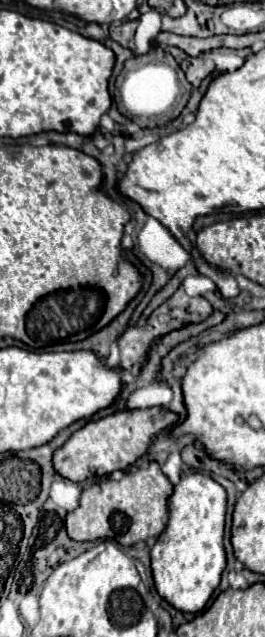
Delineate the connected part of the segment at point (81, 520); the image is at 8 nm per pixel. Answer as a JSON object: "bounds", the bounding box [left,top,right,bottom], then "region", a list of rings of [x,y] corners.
{"bounds":[66,462,172,546],"region":[[[158,462],[146,468],[130,470],[120,480],[104,480],[86,488],[76,510],[66,516],[68,536],[76,542],[114,538],[120,546],[132,546],[140,540],[160,536],[168,524],[168,498],[172,494],[170,480],[162,474]]]}

